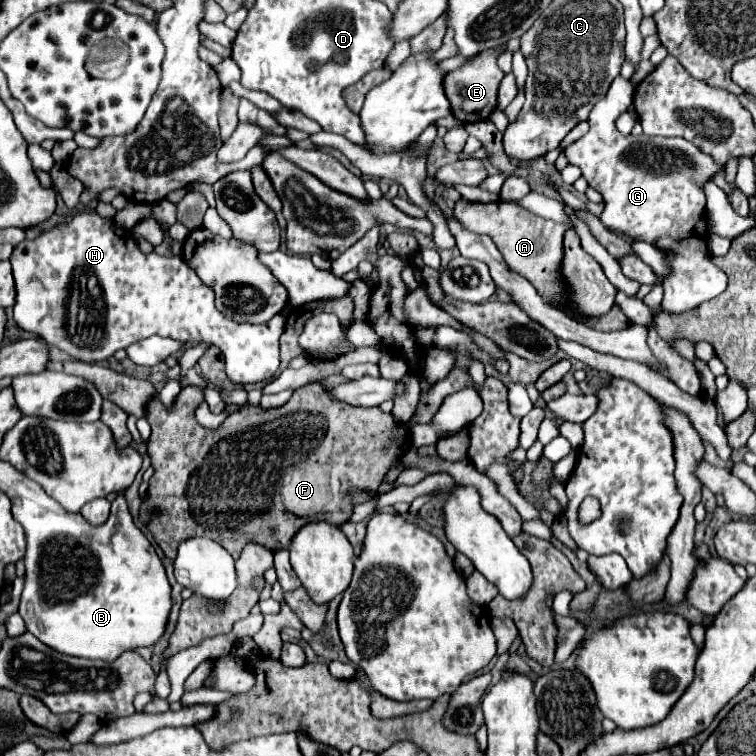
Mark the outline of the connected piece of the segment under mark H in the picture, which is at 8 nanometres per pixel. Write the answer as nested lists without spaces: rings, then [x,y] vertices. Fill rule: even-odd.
[[[76,214],[70,222],[62,222],[56,228],[36,236],[34,240],[20,242],[12,256],[12,270],[16,280],[16,304],[14,322],[44,340],[48,346],[58,348],[80,362],[104,362],[114,356],[116,350],[150,336],[168,336],[186,344],[214,344],[222,350],[226,362],[226,374],[234,384],[258,384],[268,382],[280,366],[278,338],[284,332],[284,316],[276,316],[266,324],[240,324],[228,320],[214,308],[214,292],[202,284],[182,256],[158,256],[142,254],[134,236],[120,228],[114,220],[94,214]]]

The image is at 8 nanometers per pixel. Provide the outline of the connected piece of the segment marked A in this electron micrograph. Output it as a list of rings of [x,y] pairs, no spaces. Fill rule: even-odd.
[[[460,198],[454,206],[454,216],[468,232],[490,236],[492,242],[496,244],[496,248],[500,250],[500,254],[504,256],[504,262],[508,264],[508,268],[512,272],[518,272],[520,276],[528,278],[528,282],[532,282],[532,286],[536,286],[536,292],[544,298],[544,302],[548,302],[548,306],[556,306],[562,314],[568,314],[568,318],[580,322],[580,324],[592,326],[594,330],[602,330],[602,332],[620,330],[630,324],[630,320],[624,316],[624,312],[620,310],[618,304],[608,314],[602,314],[602,316],[586,316],[586,314],[570,310],[570,302],[568,302],[570,286],[566,284],[566,280],[562,276],[562,258],[564,258],[562,240],[564,240],[564,232],[568,230],[564,224],[540,218],[540,216],[532,214],[530,210],[524,210],[520,204],[504,202],[504,200],[470,202],[470,200]]]

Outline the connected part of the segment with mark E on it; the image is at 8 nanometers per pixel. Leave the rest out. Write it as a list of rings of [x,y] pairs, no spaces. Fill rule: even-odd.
[[[496,48],[496,50],[484,50],[482,54],[478,54],[474,60],[466,62],[462,68],[458,70],[452,70],[444,76],[444,94],[446,98],[450,100],[450,106],[452,106],[452,114],[464,122],[464,124],[470,124],[470,122],[480,122],[480,120],[488,120],[490,114],[494,112],[496,104],[498,104],[498,88],[500,88],[500,82],[504,78],[504,72],[498,68],[496,60],[498,60],[498,54],[502,52],[502,48]]]

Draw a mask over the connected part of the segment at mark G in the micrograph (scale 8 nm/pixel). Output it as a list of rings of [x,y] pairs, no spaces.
[[[616,76],[608,94],[592,108],[588,116],[590,130],[564,148],[564,156],[568,164],[578,166],[582,170],[582,176],[586,178],[588,186],[598,190],[604,198],[604,212],[600,216],[602,224],[610,228],[612,232],[622,232],[624,236],[632,240],[644,240],[652,246],[656,246],[668,264],[668,276],[662,280],[664,298],[662,308],[664,312],[684,312],[690,308],[696,308],[698,304],[718,296],[726,290],[726,274],[712,262],[712,254],[708,248],[708,220],[706,220],[706,194],[704,184],[712,180],[718,172],[724,170],[718,162],[714,162],[712,156],[700,152],[700,148],[692,146],[692,142],[682,138],[666,138],[666,136],[622,136],[616,130],[616,118],[626,112],[628,104],[632,104],[634,86],[624,76]]]

